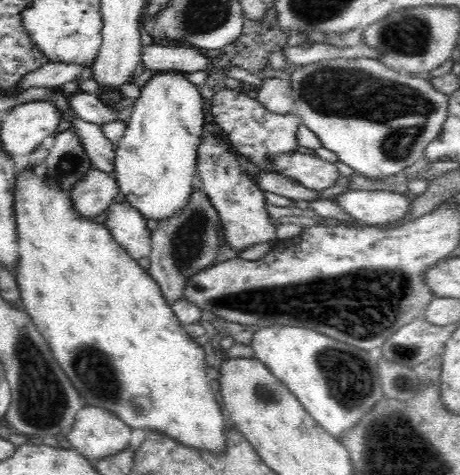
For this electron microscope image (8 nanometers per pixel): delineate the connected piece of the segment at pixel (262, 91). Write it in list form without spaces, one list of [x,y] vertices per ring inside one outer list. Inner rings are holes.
[[[270,77],[262,80],[262,86],[258,89],[257,100],[271,113],[294,113],[295,102],[291,97],[291,85],[289,80]]]

